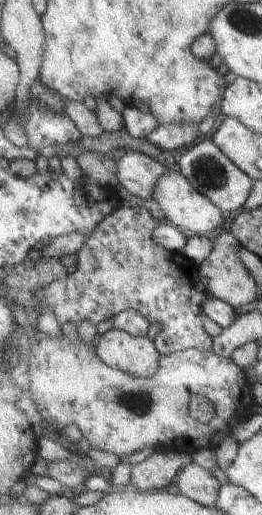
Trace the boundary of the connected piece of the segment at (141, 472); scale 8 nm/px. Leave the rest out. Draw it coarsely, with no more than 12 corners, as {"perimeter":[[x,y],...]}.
{"perimeter":[[165,449],[136,462],[139,491],[167,489],[192,463],[189,453]]}

